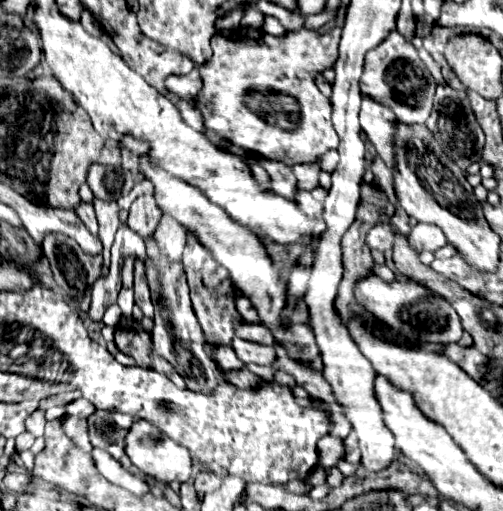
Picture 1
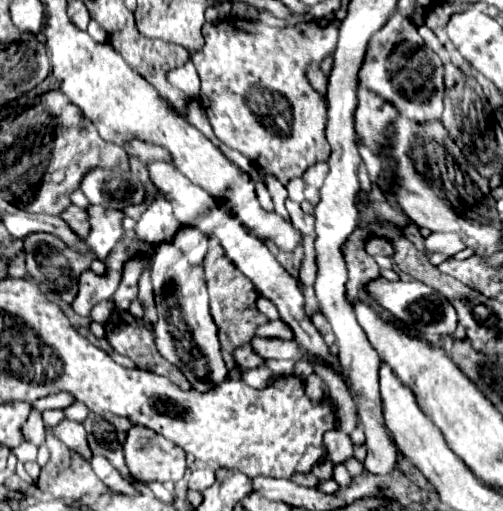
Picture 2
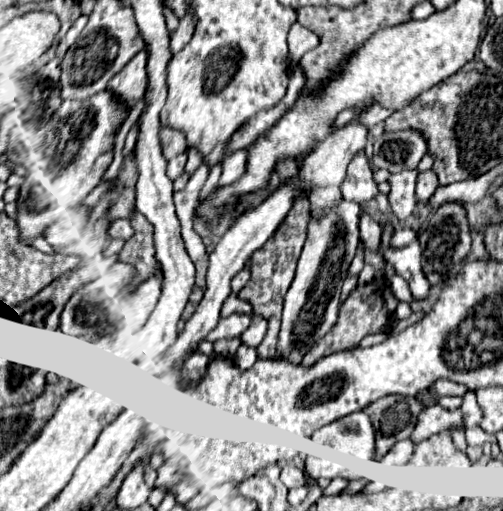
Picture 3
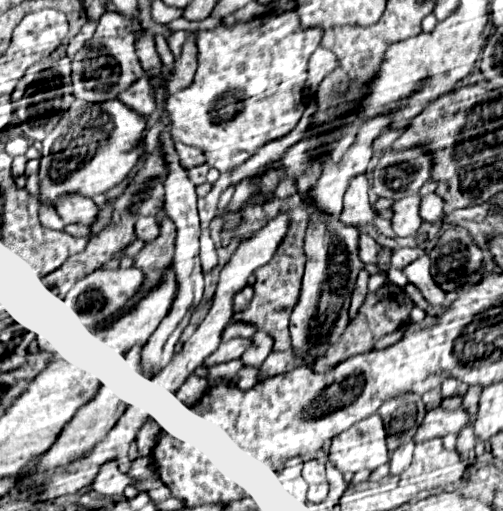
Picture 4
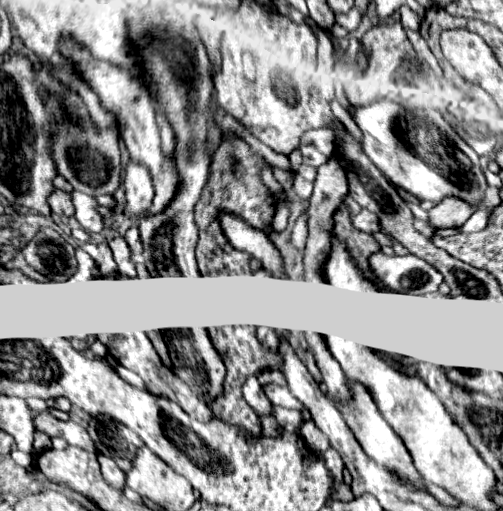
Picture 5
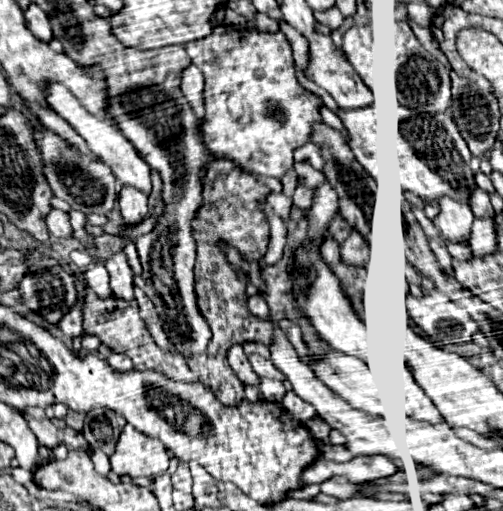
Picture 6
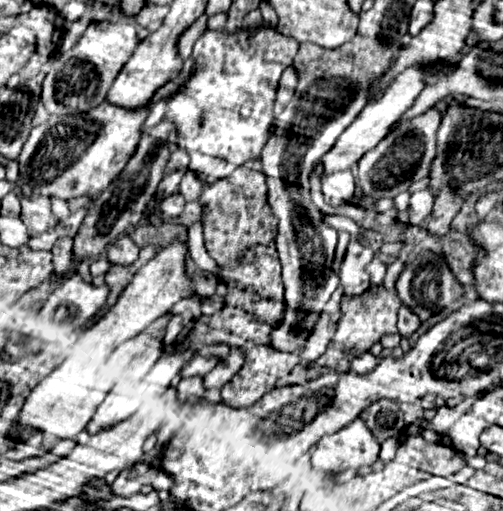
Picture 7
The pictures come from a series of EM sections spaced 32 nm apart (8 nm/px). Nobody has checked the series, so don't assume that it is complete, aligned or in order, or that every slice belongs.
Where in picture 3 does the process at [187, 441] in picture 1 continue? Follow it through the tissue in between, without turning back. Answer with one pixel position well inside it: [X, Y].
[500, 325]

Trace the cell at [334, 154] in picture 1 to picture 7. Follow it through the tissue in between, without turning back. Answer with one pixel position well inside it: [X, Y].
[178, 160]

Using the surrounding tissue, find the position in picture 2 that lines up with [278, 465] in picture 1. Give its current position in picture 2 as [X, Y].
[280, 457]

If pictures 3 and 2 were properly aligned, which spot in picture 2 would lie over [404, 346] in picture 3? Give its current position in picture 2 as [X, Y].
[96, 364]

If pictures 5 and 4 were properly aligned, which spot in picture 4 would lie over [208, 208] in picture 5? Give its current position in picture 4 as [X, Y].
[290, 216]

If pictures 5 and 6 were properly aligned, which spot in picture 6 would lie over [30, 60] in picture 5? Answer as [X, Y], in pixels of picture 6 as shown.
[26, 111]

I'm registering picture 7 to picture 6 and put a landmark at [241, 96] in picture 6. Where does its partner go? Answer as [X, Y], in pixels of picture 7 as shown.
[241, 95]

